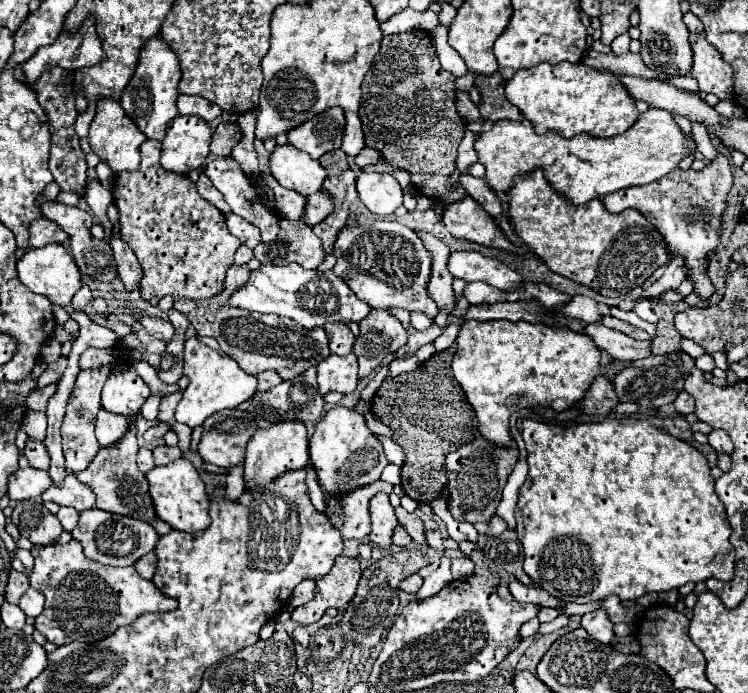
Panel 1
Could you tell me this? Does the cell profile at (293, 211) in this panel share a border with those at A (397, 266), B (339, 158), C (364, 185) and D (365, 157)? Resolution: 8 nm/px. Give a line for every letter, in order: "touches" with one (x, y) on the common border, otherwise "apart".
A: apart
B: apart
C: apart
D: apart

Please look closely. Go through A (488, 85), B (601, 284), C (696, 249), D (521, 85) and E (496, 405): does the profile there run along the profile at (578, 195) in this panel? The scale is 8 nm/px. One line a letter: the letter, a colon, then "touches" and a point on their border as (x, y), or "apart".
A: touches (505, 118)
B: touches (551, 187)
C: touches (640, 186)
D: touches (579, 134)
E: apart

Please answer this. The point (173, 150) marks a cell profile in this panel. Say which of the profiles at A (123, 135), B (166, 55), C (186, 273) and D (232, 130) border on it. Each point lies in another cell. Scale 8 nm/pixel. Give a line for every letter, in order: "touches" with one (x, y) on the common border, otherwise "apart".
A: apart
B: touches (167, 126)
C: touches (163, 167)
D: touches (209, 143)

